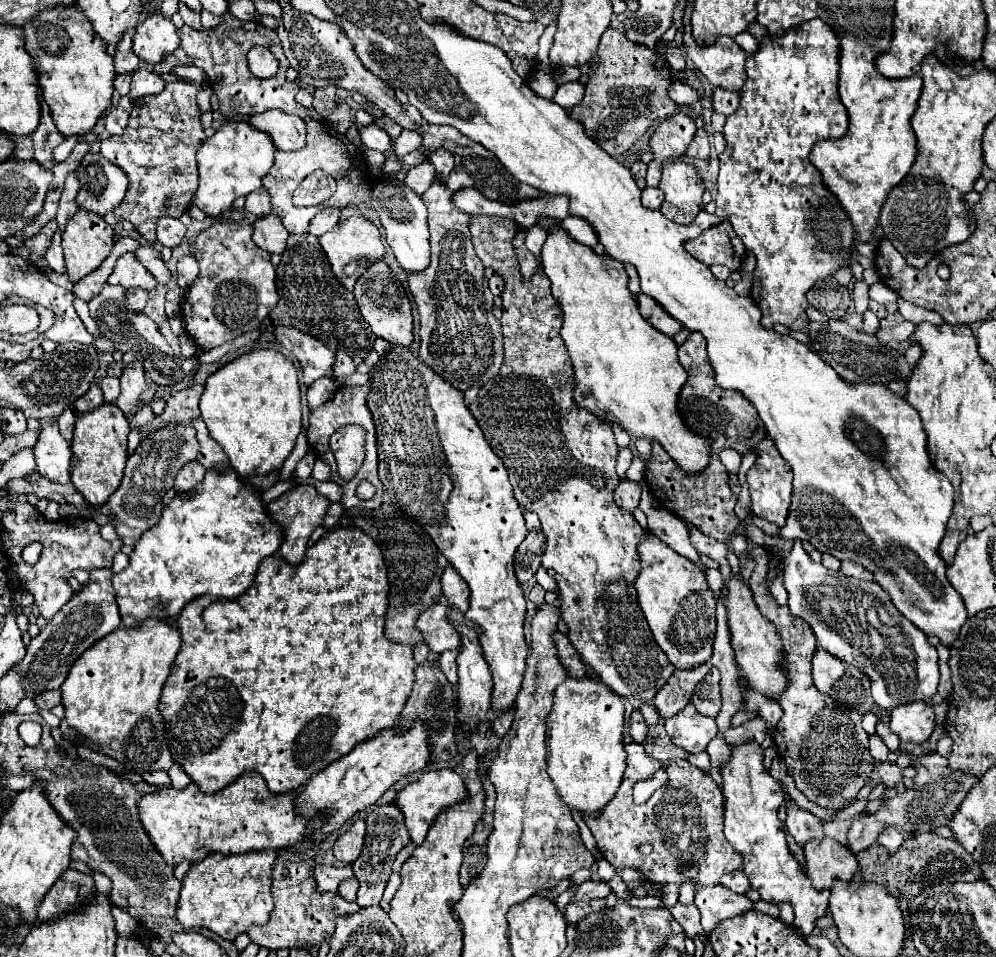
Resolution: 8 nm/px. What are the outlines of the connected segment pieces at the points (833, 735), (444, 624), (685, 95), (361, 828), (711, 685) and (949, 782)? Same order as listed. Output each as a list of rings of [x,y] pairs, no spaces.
[[[756,546],[748,554],[756,562],[748,586],[754,594],[754,602],[758,604],[760,612],[770,622],[774,622],[782,636],[782,644],[786,650],[784,666],[790,678],[784,694],[774,698],[784,708],[784,716],[776,726],[774,746],[780,758],[786,762],[788,774],[794,778],[798,790],[806,794],[808,800],[838,810],[844,802],[856,798],[874,766],[874,758],[868,750],[868,734],[860,726],[862,716],[858,712],[848,712],[846,708],[838,706],[828,694],[822,694],[814,686],[810,672],[810,662],[816,650],[814,632],[810,630],[810,624],[802,622],[802,618],[794,618],[788,606],[778,606],[778,602],[772,598],[766,586],[772,552]]]
[[[434,604],[430,606],[430,610],[424,610],[416,620],[416,628],[422,632],[430,650],[440,654],[444,650],[462,648],[462,636],[452,622],[464,622],[470,628],[478,630],[478,626],[474,626],[474,622],[468,622],[458,608],[446,604]]]
[[[672,82],[668,96],[678,104],[678,106],[686,106],[686,104],[694,104],[694,102],[702,102],[702,94],[698,90],[694,90],[692,86],[684,84],[684,82]]]
[[[356,820],[336,842],[334,842],[334,856],[344,864],[354,864],[360,856],[362,844],[364,844],[366,824],[364,820]]]
[[[712,668],[710,674],[706,674],[706,678],[696,686],[694,696],[692,696],[692,704],[696,706],[696,710],[700,714],[716,718],[716,714],[720,712],[720,706],[722,706],[718,668]]]
[[[936,752],[930,754],[930,756],[914,758],[912,766],[918,772],[914,776],[912,788],[908,788],[904,794],[896,794],[894,798],[888,798],[886,804],[878,812],[854,818],[852,828],[848,832],[848,848],[854,854],[858,854],[860,850],[866,850],[872,844],[876,844],[878,836],[888,826],[898,828],[904,834],[904,838],[910,838],[910,834],[916,834],[918,830],[930,832],[932,828],[948,826],[950,818],[954,816],[954,810],[958,810],[958,806],[962,804],[962,800],[966,798],[970,788],[978,782],[978,776],[962,774],[962,770],[950,770],[948,762],[940,754],[936,754]]]

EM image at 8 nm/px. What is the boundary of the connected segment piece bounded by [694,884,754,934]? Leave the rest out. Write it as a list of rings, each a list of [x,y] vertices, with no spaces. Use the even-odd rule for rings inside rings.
[[[722,884],[712,886],[712,888],[702,888],[700,892],[696,892],[694,904],[700,910],[702,928],[706,934],[710,934],[718,922],[726,918],[734,918],[754,908],[754,902],[748,896],[736,894]]]

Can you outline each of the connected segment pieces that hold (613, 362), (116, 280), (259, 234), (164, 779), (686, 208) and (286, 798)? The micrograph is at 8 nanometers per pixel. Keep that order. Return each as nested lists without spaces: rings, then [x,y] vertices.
[[[542,218],[538,222],[540,228],[546,230],[546,242],[540,252],[542,270],[552,282],[552,296],[556,298],[562,310],[562,330],[560,336],[570,352],[574,374],[576,374],[576,392],[574,398],[580,406],[596,412],[604,422],[618,422],[634,436],[644,436],[648,440],[658,440],[664,450],[682,466],[686,472],[700,472],[708,466],[710,460],[710,442],[692,434],[676,410],[678,392],[684,386],[688,374],[678,362],[678,346],[676,342],[650,326],[642,314],[638,314],[636,294],[628,290],[628,274],[622,262],[614,262],[604,254],[596,254],[590,246],[582,246],[580,242],[572,242],[570,234],[562,230],[560,220]]]
[[[126,252],[118,258],[116,268],[112,272],[112,276],[108,278],[110,284],[120,284],[124,288],[146,288],[152,290],[156,286],[154,276],[138,262],[138,258],[134,258],[134,252]]]
[[[268,214],[266,218],[258,218],[254,222],[254,242],[270,252],[270,254],[282,254],[286,248],[288,230],[282,226],[282,220],[276,214]]]
[[[156,771],[156,772],[146,772],[144,776],[142,775],[143,780],[149,784],[159,785],[162,787],[167,787],[170,784],[170,778],[167,772]]]
[[[670,162],[662,170],[660,190],[666,194],[660,210],[678,224],[692,224],[702,206],[704,184],[690,164]]]
[[[246,772],[240,778],[236,778],[230,786],[214,794],[206,794],[198,790],[198,786],[194,784],[188,784],[182,790],[168,786],[168,788],[160,788],[154,794],[146,794],[140,800],[140,820],[144,830],[150,834],[150,840],[156,844],[164,860],[172,866],[176,866],[184,858],[188,858],[190,862],[198,862],[210,852],[232,856],[232,854],[242,854],[252,850],[266,850],[266,848],[282,850],[294,846],[296,842],[302,842],[302,838],[306,838],[306,830],[318,830],[314,822],[306,822],[306,818],[298,818],[298,814],[294,814],[294,794],[298,792],[272,794],[260,774]]]

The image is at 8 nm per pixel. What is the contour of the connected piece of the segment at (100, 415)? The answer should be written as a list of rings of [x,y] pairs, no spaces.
[[[102,404],[98,410],[90,410],[90,414],[82,414],[74,424],[74,438],[72,438],[72,484],[76,490],[92,504],[104,504],[110,494],[120,486],[122,472],[128,460],[126,454],[126,438],[130,426],[124,412],[116,404]]]

